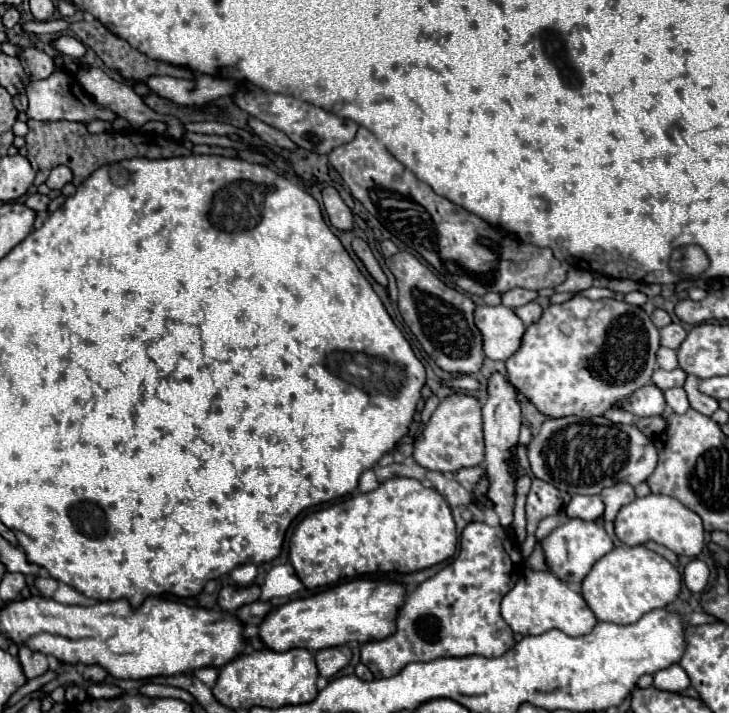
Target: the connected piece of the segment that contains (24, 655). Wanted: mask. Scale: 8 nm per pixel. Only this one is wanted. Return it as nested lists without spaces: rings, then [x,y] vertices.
[[[25,645],[19,647],[17,659],[19,659],[19,663],[21,663],[23,673],[25,673],[27,679],[39,677],[39,675],[43,675],[43,673],[49,669],[49,665],[47,665],[47,657],[45,657],[43,653],[39,653],[39,651],[33,651],[33,649],[25,647]]]

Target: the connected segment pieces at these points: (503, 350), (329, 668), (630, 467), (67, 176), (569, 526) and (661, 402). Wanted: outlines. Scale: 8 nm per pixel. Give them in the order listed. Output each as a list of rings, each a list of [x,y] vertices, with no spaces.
[[[497,305],[497,307],[475,307],[475,325],[483,335],[483,355],[489,359],[509,359],[521,345],[521,337],[525,333],[525,325],[521,323],[521,319],[517,319],[517,315],[513,315],[513,309],[505,307],[505,305]]]
[[[347,645],[343,647],[329,647],[329,649],[321,649],[315,653],[315,661],[317,661],[317,669],[319,675],[323,677],[333,677],[337,671],[341,671],[351,659],[351,649]]]
[[[563,417],[563,419],[547,419],[539,433],[533,437],[529,443],[529,463],[531,471],[535,477],[551,483],[559,491],[567,491],[571,495],[583,493],[583,495],[597,495],[601,489],[615,485],[617,481],[627,481],[631,485],[637,485],[645,481],[657,467],[657,449],[653,441],[643,435],[633,423],[631,425],[621,425],[621,423],[611,423],[605,417]]]
[[[59,165],[59,167],[55,167],[51,171],[51,175],[49,175],[49,179],[45,183],[47,183],[49,189],[61,189],[63,185],[67,185],[71,181],[71,177],[73,177],[73,173],[69,171],[69,167]]]
[[[569,519],[565,525],[557,527],[543,541],[547,565],[561,581],[569,581],[569,583],[581,583],[585,579],[585,575],[591,571],[591,567],[595,565],[595,561],[599,561],[603,555],[607,555],[613,547],[615,545],[613,545],[611,537],[605,533],[603,525],[599,527],[597,523],[585,523],[581,519]]]
[[[647,383],[645,387],[639,387],[627,399],[617,401],[615,407],[621,409],[621,411],[629,411],[635,417],[663,415],[667,411],[667,403],[665,403],[663,391],[653,383]]]

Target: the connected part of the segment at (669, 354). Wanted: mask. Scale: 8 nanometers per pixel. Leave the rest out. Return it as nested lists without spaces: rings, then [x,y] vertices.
[[[659,347],[657,365],[661,369],[675,369],[677,367],[677,353],[673,349],[669,349],[669,347]]]

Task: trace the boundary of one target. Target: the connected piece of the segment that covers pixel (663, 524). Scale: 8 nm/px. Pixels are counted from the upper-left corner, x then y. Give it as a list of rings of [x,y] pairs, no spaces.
[[[649,493],[647,497],[637,497],[635,501],[627,503],[615,517],[615,535],[623,545],[629,545],[629,547],[655,541],[659,545],[669,547],[677,555],[697,557],[705,547],[704,534],[701,517],[669,495]]]

